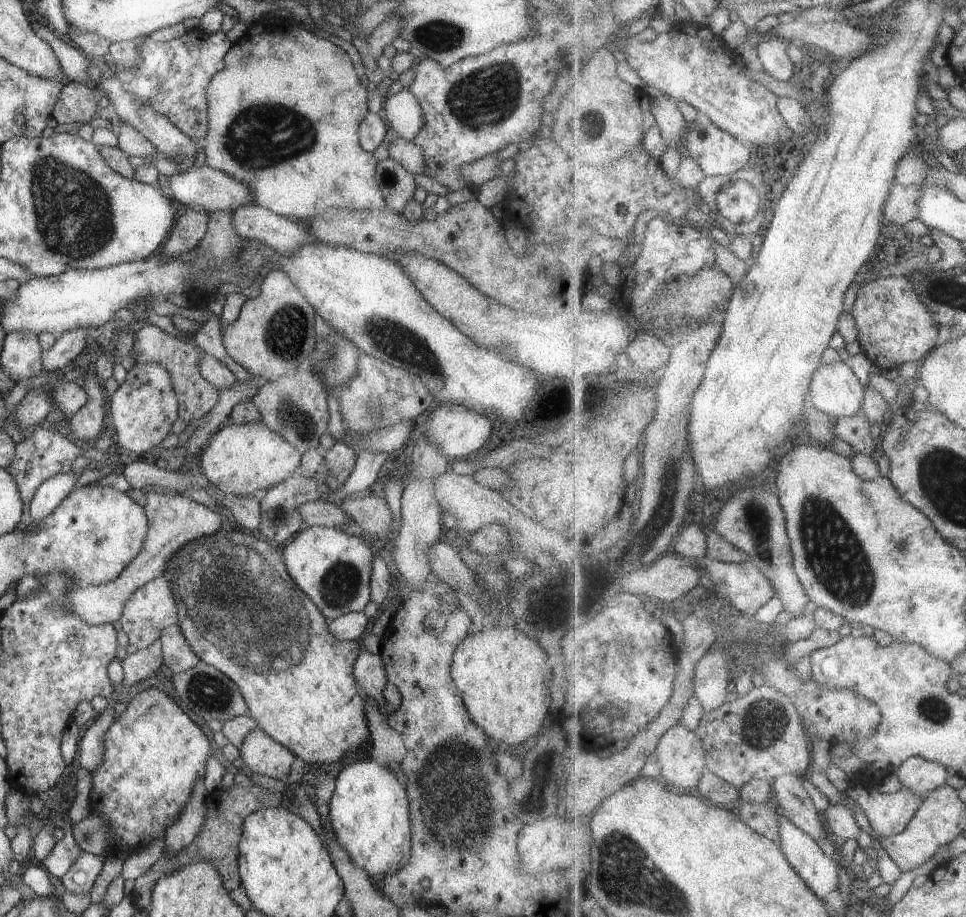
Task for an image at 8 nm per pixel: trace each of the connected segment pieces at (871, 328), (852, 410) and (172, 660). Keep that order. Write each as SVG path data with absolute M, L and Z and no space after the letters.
M892 276L869 284L864 282L851 313L858 329L857 340L865 350L865 356L888 375L893 375L906 362L920 365L923 356L938 346L940 330L933 320L933 312L921 302L908 277Z
M838 361L819 369L810 388L810 404L831 418L857 418L865 404L866 388L855 372Z
M177 623L163 628L158 640L160 642L162 664L173 674L189 670L198 662L196 654L189 648Z

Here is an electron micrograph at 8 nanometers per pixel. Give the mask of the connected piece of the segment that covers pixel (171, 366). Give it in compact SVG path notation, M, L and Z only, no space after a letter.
M149 324L137 328L135 340L132 342L132 350L129 352L134 357L133 365L157 362L169 372L171 387L178 404L177 416L180 420L188 424L193 420L201 419L213 408L213 404L217 401L218 390L199 374L197 362L199 362L201 351L191 341L174 338L157 326Z

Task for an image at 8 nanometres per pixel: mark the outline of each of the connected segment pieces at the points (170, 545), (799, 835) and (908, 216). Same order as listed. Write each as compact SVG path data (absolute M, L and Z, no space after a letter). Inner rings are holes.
M148 489L145 495L146 504L142 508L147 520L147 533L141 550L121 572L117 578L113 578L106 584L98 586L85 586L84 588L73 588L69 594L63 596L61 608L67 610L69 614L81 618L87 624L102 624L105 622L119 621L123 604L127 602L129 594L137 590L139 586L150 582L153 578L163 573L165 562L173 556L179 546L201 538L207 534L212 534L220 529L223 514L217 508L207 508L203 504L194 502L181 494L168 492L165 490Z
M779 814L780 847L785 857L813 892L825 898L839 888L839 866L819 848L811 835L801 831L787 816Z
M895 183L891 196L889 196L887 204L885 204L884 218L900 227L917 219L917 216L919 216L919 210L917 210L919 196L921 196L920 186L904 187Z

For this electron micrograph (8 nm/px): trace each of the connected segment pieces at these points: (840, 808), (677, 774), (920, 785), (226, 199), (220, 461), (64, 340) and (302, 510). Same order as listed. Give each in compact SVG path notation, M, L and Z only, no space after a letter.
M834 805L823 815L825 827L830 833L830 838L836 842L844 842L847 839L857 839L863 832L857 824L856 815L850 808L843 805Z
M682 725L671 728L661 738L656 756L661 781L676 791L696 793L708 768L703 742L695 731Z
M923 756L909 758L898 771L898 779L902 788L913 790L915 794L927 798L931 792L947 785L947 766L939 762L931 762Z
M206 165L199 168L189 169L184 173L171 174L166 182L167 189L165 194L169 199L176 200L186 209L198 209L205 211L234 211L238 207L250 205L251 194L247 188L243 188L243 184L235 178L231 178L219 170L213 170Z
M262 420L247 424L229 424L219 429L201 455L201 470L205 479L221 493L241 497L259 495L285 481L293 473L302 453L269 430Z
M83 326L63 332L51 349L43 350L43 356L41 356L43 371L61 372L72 366L75 358L85 350L87 335L88 329Z
M325 501L303 502L297 506L297 512L301 516L303 524L307 526L331 526L336 528L339 524L349 522L351 518L339 510L335 503L329 504Z

